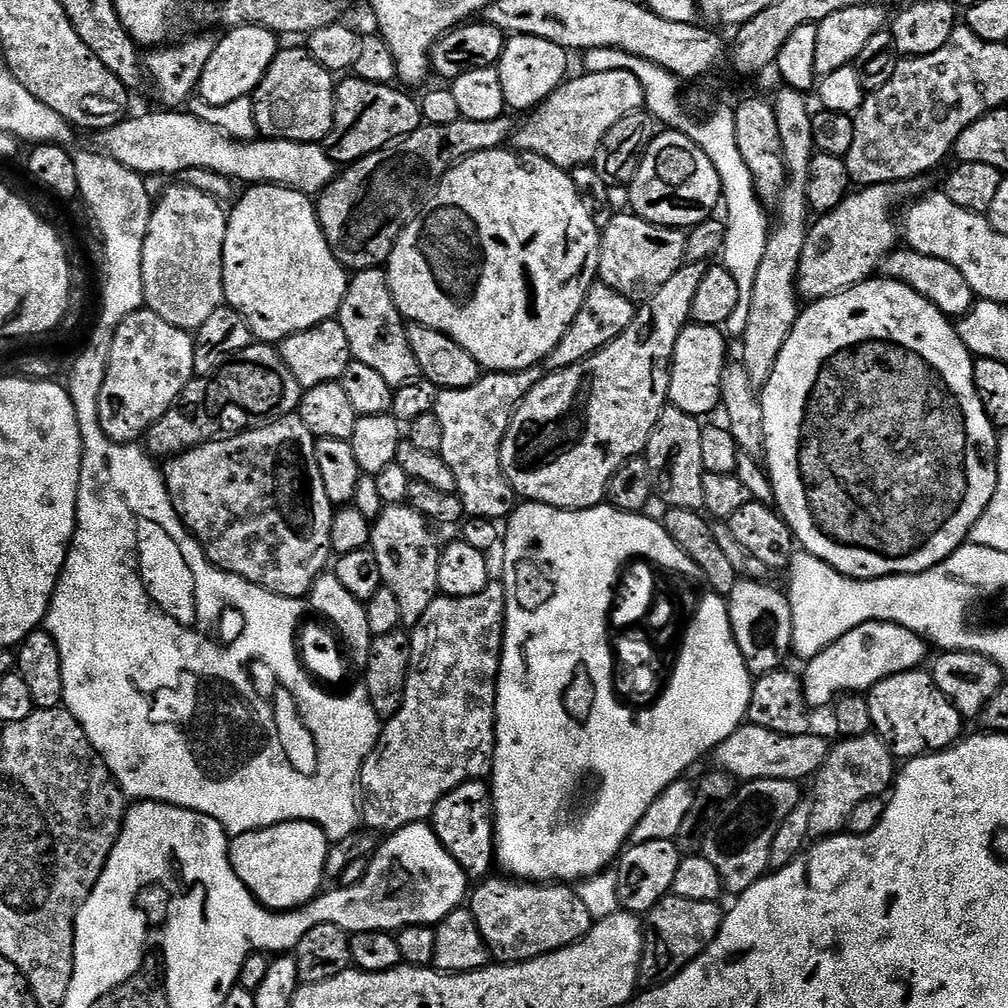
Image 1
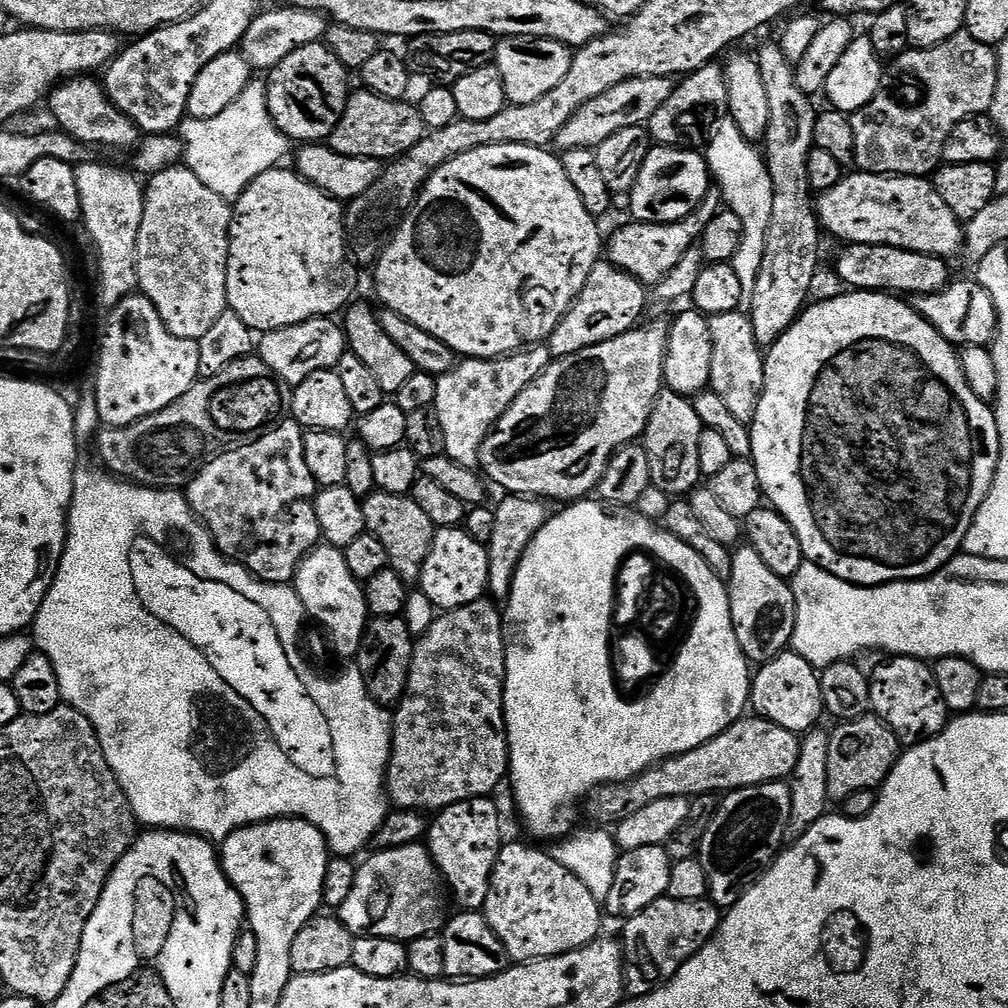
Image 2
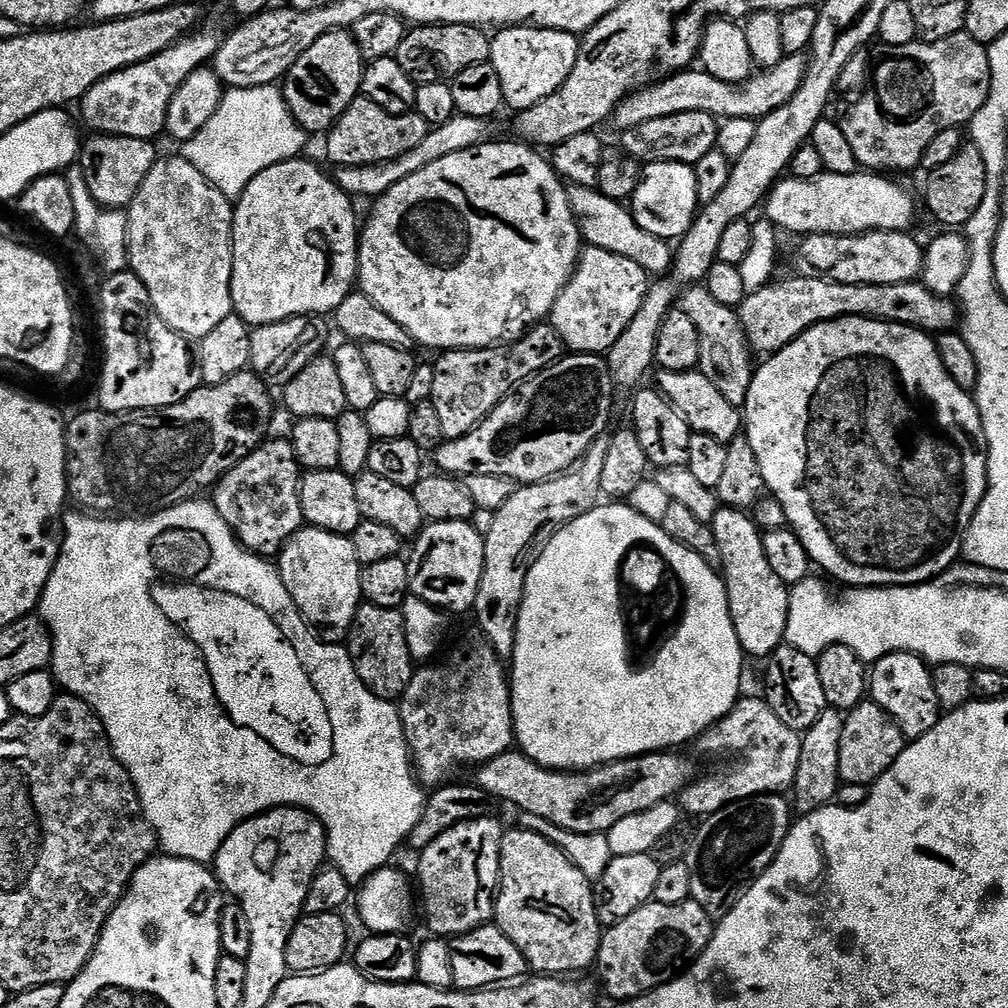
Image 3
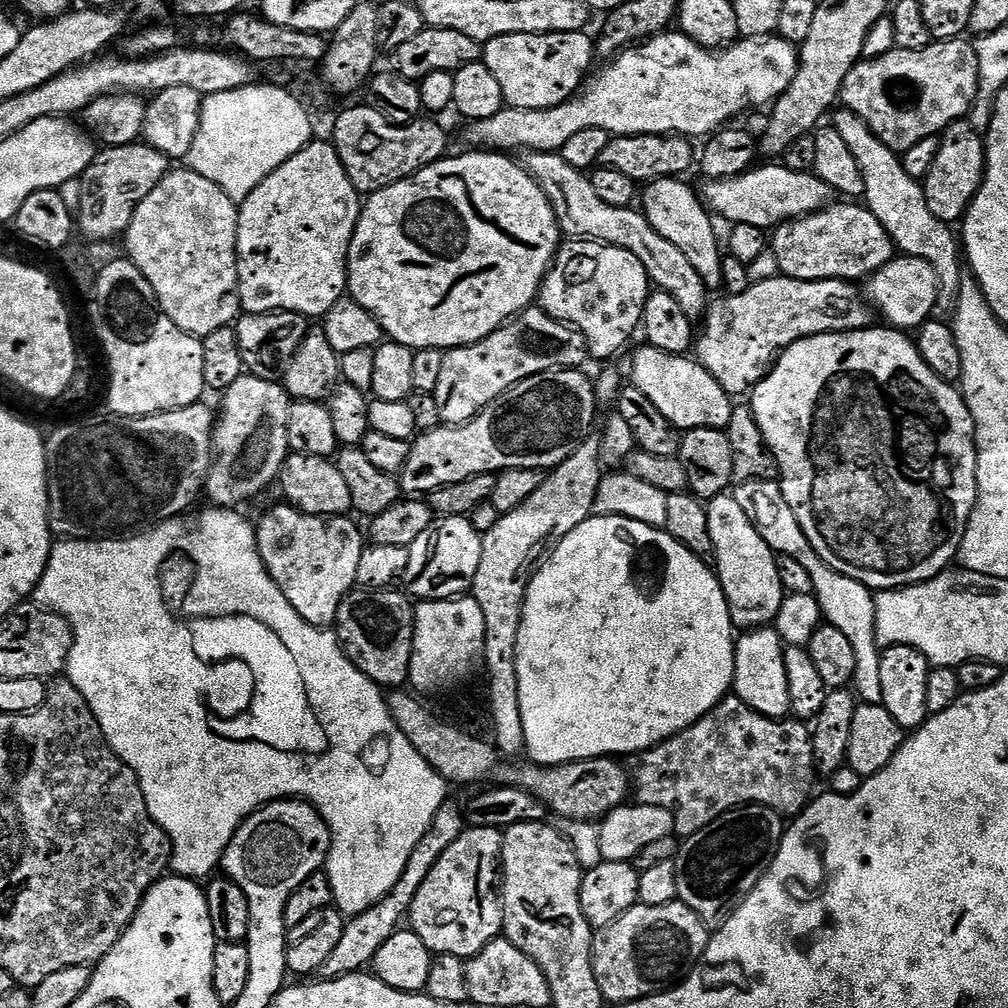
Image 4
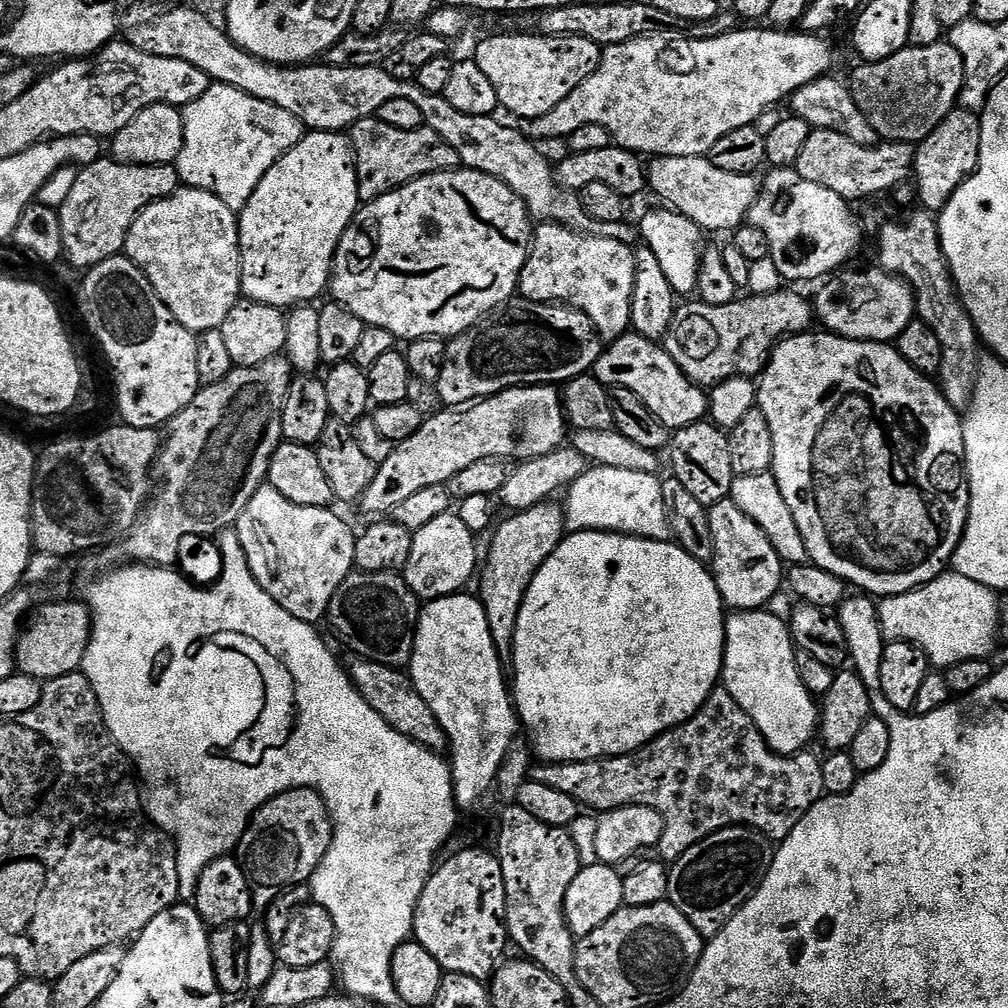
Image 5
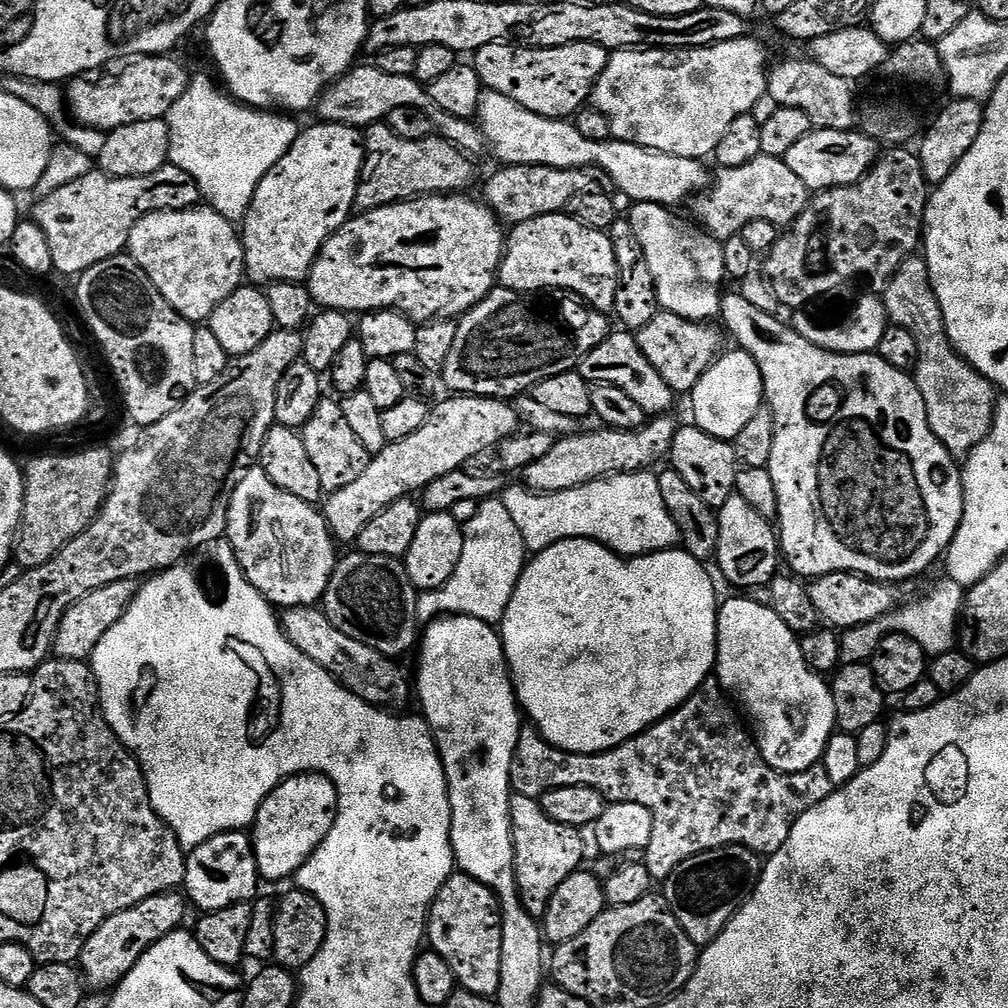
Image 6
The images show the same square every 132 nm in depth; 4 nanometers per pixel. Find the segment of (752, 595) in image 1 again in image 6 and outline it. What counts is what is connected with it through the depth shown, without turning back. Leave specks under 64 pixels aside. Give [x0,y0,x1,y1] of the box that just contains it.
[715,495,782,590]

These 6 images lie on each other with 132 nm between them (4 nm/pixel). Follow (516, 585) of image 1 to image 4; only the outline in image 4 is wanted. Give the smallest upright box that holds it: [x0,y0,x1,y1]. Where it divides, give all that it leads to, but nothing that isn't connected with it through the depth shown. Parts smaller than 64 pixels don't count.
[518,516,736,766]

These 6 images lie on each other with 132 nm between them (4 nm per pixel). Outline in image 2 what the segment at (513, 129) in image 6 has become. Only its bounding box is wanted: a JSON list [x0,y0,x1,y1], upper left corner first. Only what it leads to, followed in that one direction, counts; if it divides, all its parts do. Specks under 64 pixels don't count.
[815,170,964,258]

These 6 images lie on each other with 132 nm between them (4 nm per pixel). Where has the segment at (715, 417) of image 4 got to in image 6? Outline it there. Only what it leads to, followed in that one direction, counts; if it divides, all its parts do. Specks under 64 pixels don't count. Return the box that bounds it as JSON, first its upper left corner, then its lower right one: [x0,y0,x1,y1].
[578,330,674,417]

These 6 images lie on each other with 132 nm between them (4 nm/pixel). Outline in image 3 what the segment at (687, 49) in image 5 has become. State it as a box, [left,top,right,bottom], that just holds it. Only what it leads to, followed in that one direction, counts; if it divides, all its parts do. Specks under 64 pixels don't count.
[334,114,493,198]

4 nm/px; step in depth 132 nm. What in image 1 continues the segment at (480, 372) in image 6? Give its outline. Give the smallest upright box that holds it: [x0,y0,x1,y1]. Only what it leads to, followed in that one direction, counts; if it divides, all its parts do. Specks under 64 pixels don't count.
[435,367,545,521]

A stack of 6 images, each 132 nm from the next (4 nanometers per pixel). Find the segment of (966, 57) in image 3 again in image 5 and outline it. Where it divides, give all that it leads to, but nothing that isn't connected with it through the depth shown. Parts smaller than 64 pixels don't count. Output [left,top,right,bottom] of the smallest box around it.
[850,42,964,146]

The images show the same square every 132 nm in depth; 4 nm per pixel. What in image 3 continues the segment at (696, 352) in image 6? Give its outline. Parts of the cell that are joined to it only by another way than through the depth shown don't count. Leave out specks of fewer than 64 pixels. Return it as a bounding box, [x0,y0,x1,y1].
[739,276,958,353]

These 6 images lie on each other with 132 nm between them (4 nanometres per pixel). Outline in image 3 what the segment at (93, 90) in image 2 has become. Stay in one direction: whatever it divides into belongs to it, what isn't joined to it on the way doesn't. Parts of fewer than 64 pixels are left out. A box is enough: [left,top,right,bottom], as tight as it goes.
[82,134,158,210]

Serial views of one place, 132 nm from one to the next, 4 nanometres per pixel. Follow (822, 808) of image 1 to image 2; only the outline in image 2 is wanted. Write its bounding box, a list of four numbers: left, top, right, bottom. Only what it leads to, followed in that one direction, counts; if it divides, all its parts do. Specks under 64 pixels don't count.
[826,714,902,802]

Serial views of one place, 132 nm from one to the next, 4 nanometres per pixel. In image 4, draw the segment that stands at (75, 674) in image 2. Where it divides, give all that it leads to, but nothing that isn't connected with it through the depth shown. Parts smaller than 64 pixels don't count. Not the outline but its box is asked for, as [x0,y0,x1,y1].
[34,508,446,918]

